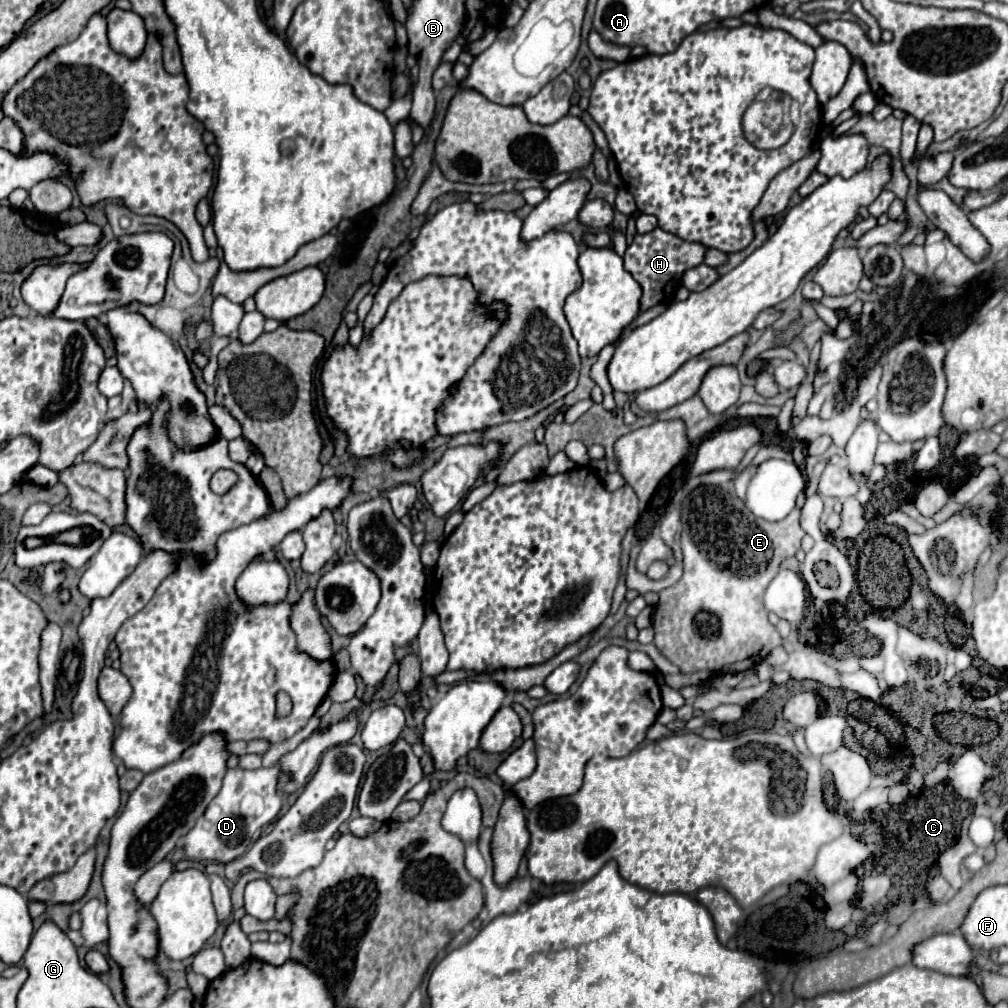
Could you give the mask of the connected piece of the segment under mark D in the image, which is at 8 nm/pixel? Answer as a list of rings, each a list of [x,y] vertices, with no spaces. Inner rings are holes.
[[[280,765],[260,767],[256,771],[246,771],[240,767],[228,769],[220,793],[212,799],[204,815],[182,839],[186,857],[192,861],[230,863],[236,857],[244,855],[252,843],[252,835],[264,825],[272,823],[284,805],[286,797],[278,793],[280,773]]]

